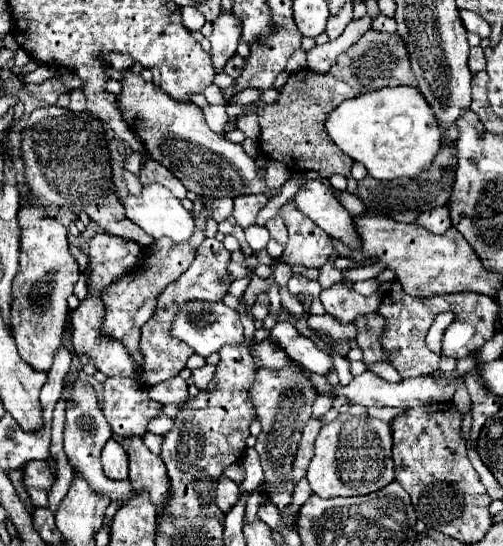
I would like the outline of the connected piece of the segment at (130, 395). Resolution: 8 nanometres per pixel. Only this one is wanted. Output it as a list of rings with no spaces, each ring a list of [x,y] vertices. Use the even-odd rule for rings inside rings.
[[[108,378],[104,382],[104,416],[120,436],[144,436],[146,424],[162,412],[162,406],[148,398],[148,388],[138,386],[132,378]]]

